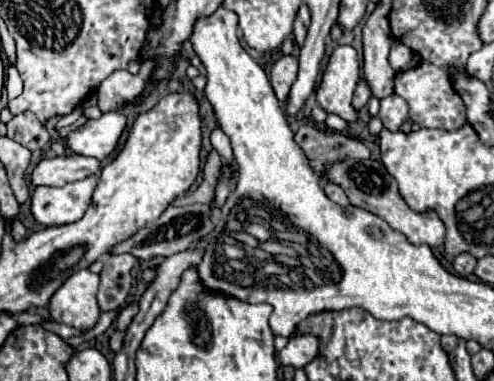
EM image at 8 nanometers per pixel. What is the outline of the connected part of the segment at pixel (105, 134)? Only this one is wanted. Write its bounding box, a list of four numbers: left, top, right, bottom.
[66,111,126,161]

